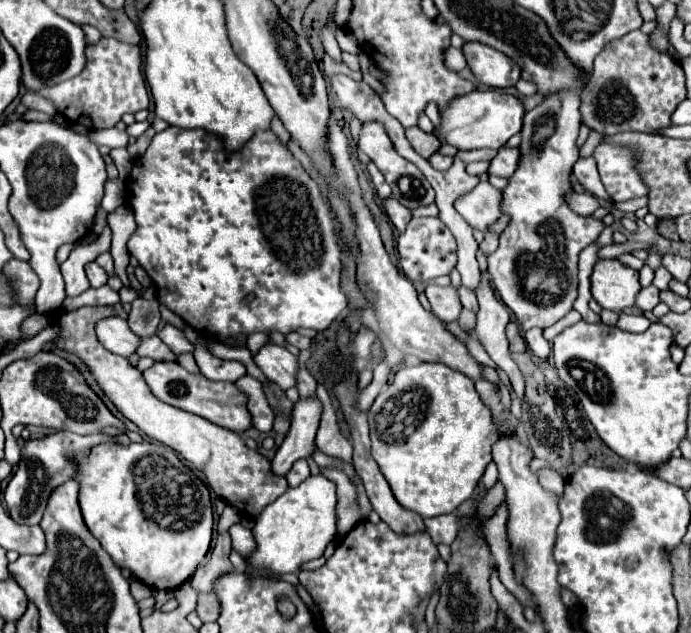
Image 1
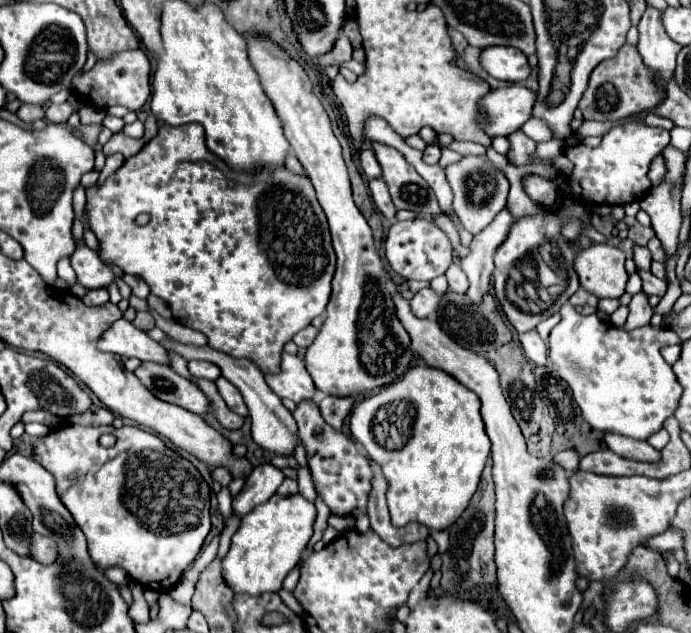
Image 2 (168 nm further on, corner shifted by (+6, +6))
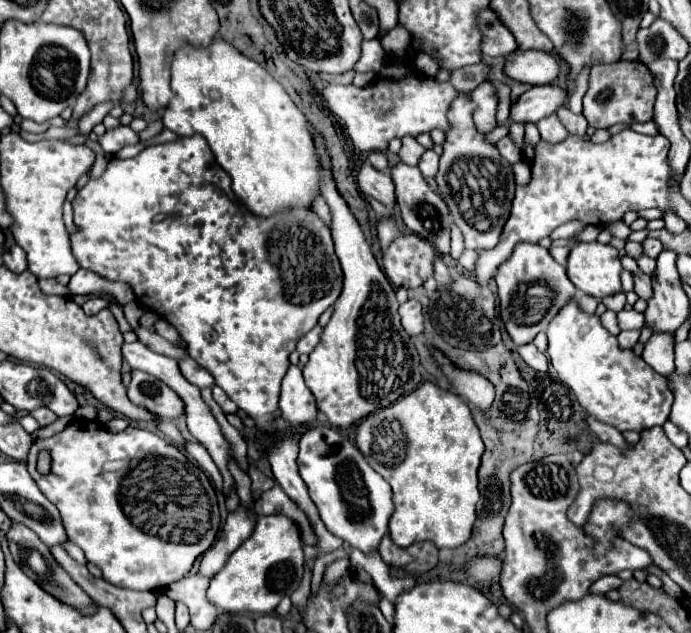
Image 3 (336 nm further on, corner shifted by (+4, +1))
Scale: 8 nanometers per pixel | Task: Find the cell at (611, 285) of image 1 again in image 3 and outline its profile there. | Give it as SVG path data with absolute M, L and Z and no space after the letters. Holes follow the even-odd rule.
M599 241L577 243L567 257L567 277L571 283L597 299L621 291L621 271L617 249Z

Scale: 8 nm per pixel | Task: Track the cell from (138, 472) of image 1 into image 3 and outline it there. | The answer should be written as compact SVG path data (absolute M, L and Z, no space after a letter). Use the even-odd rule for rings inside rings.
M73 421L69 423L61 433L49 437L49 439L37 439L29 451L29 473L31 477L35 479L37 487L41 489L41 493L59 509L61 513L61 519L63 519L63 527L67 531L67 539L71 543L75 543L79 549L83 549L87 561L95 563L101 567L103 571L103 579L109 581L111 585L115 587L125 587L125 589L133 589L133 591L159 591L159 589L165 589L169 583L185 577L189 573L189 569L193 567L195 559L207 551L211 547L211 543L215 541L217 537L217 531L219 531L219 523L221 523L221 517L219 517L219 507L217 507L217 495L215 495L215 489L211 485L211 481L207 479L207 475L187 459L185 463L185 453L179 451L177 447L173 447L171 443L167 443L165 439L161 439L159 435L147 431L147 429L139 429L139 427L127 427L125 431L121 433L111 433L107 431L105 425L101 425L99 421ZM47 449L51 453L51 459L53 459L53 465L51 465L51 473L49 475L41 475L35 465L37 465L37 453Z

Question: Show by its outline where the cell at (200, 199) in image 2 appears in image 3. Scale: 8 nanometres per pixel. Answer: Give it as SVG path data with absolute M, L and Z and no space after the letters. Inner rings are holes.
M201 135L181 137L173 143L151 145L145 151L141 151L137 157L131 157L131 159L111 157L105 173L101 177L89 179L89 183L83 189L79 189L79 193L71 205L73 205L75 233L69 235L69 241L71 241L71 251L73 251L73 257L77 259L77 263L83 269L89 269L89 271L99 273L101 277L107 277L109 281L125 281L127 285L131 285L137 301L147 303L147 305L143 305L145 309L157 313L159 317L169 321L179 331L181 339L185 341L185 349L187 349L189 357L193 357L203 369L207 369L213 375L215 385L219 385L231 397L231 401L257 423L257 427L261 431L265 431L265 433L279 431L273 421L279 413L279 405L277 405L279 403L279 387L281 387L281 381L291 365L289 355L295 351L299 337L303 337L309 329L313 329L317 325L321 313L325 313L337 301L337 297L343 289L343 271L341 271L339 259L333 251L331 231L317 217L317 213L311 209L295 209L291 213L275 215L269 219L255 217L253 213L249 213L245 209L245 205L239 203L235 193L231 191L229 175L223 169L219 169L207 141L203 141Z

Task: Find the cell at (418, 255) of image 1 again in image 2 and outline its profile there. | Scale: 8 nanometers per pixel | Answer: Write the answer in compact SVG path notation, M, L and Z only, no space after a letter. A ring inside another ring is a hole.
M415 218L407 222L395 222L389 228L389 234L385 238L385 256L391 264L391 270L399 274L405 280L433 280L449 268L453 262L453 246L447 238L447 234L435 226L433 220Z

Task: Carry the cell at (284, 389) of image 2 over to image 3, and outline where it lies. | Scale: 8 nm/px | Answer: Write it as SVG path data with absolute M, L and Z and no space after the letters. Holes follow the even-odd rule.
M291 365L283 383L281 383L281 417L291 427L303 427L317 419L319 411L315 407L315 397L309 393L309 387L303 381L301 369Z

